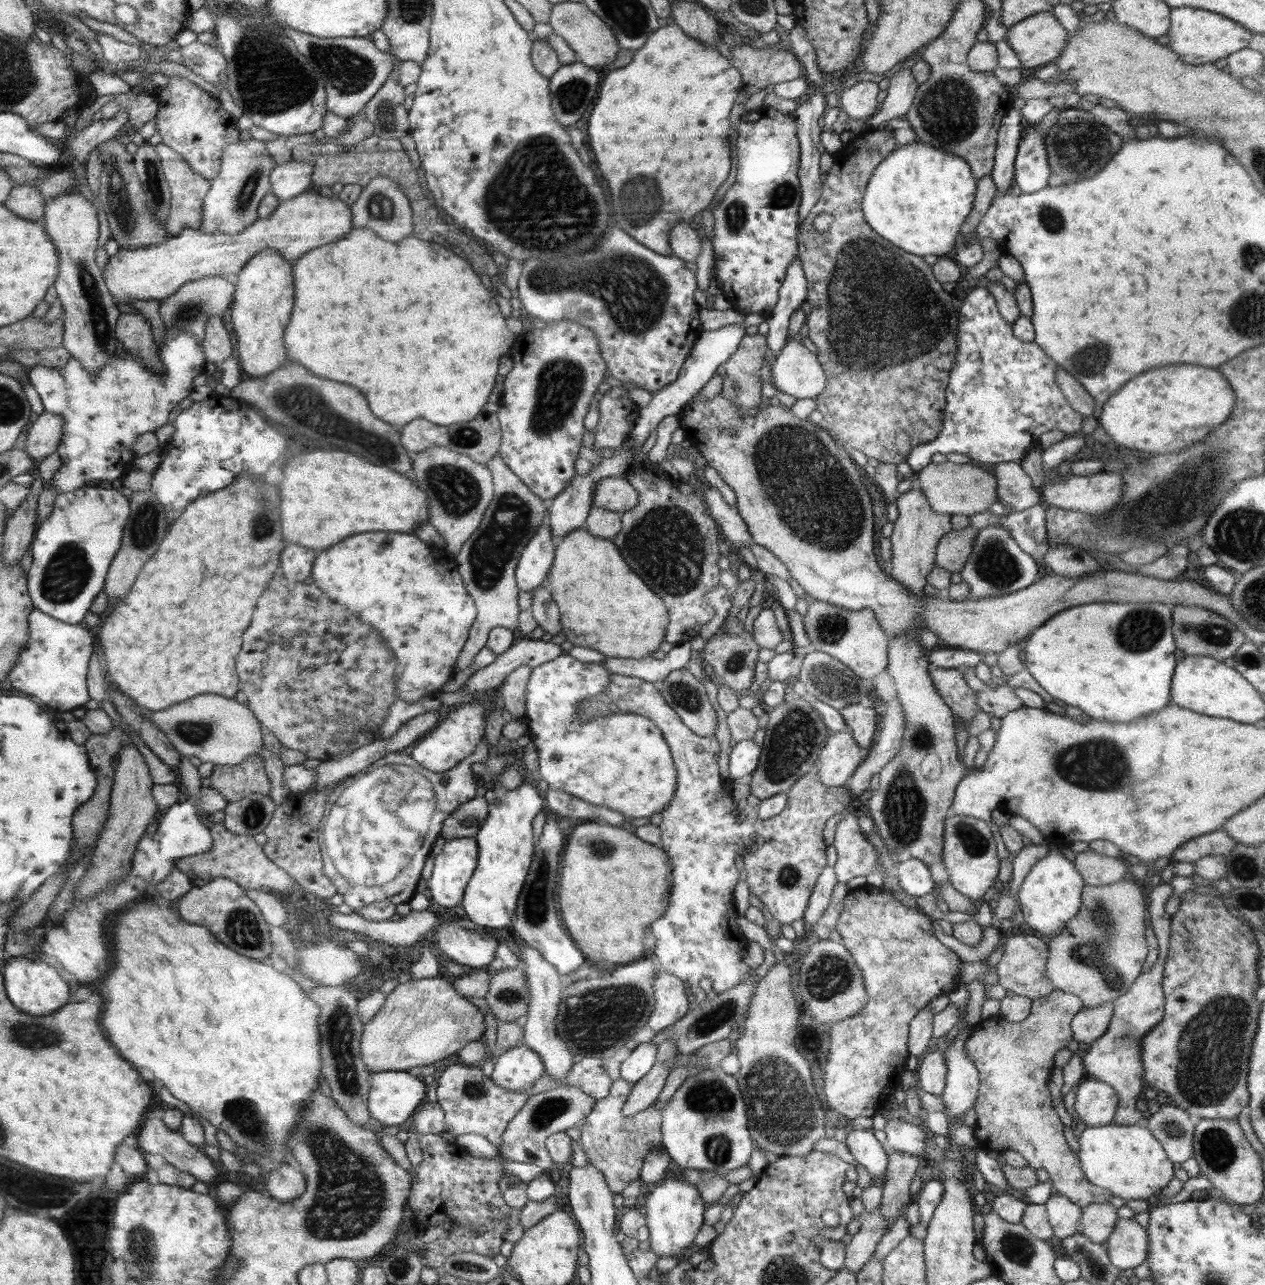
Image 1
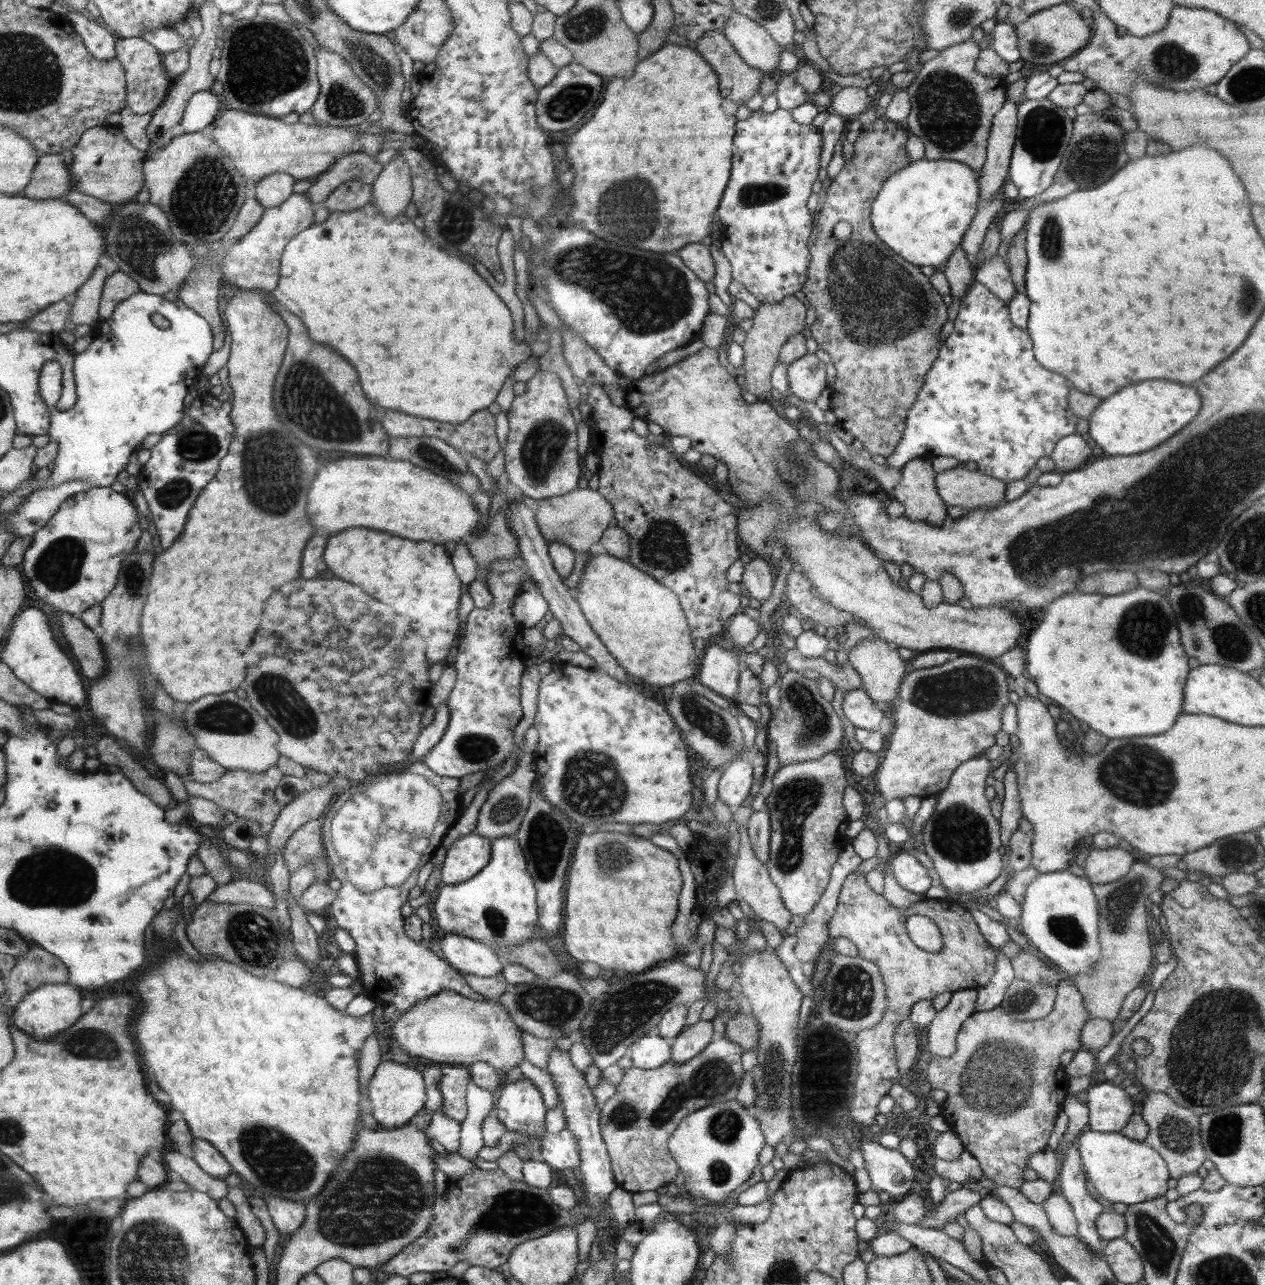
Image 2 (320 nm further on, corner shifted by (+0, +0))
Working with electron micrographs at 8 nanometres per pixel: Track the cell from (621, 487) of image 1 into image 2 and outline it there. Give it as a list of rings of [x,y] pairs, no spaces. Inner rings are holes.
[[[576,488],[559,497],[542,499],[535,520],[547,543],[557,540],[575,552],[586,553],[597,547],[603,532],[614,523],[614,509],[597,489]]]

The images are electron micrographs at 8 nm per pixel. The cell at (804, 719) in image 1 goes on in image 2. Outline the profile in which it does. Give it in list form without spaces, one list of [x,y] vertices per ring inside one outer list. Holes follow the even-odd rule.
[[[793,671],[785,674],[778,679],[780,704],[770,714],[770,720],[767,724],[767,752],[776,750],[780,767],[788,763],[802,762],[808,759],[820,758],[827,752],[838,752],[838,747],[842,744],[843,724],[837,713],[832,708],[828,700],[820,695],[816,679],[810,679],[803,672]]]

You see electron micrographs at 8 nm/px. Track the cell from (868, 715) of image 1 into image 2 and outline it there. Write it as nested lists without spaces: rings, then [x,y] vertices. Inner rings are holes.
[[[862,689],[844,692],[843,711],[855,728],[878,731],[884,720],[882,710]]]

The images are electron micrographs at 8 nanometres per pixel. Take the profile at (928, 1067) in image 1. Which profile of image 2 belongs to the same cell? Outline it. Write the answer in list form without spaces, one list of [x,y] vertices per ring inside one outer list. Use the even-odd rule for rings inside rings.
[[[964,989],[952,993],[952,1000],[948,1002],[948,1006],[937,1012],[933,1021],[928,1027],[928,1050],[934,1056],[940,1058],[950,1058],[956,1052],[957,1032],[962,1028],[963,1022],[974,1014],[977,1002],[977,990]]]

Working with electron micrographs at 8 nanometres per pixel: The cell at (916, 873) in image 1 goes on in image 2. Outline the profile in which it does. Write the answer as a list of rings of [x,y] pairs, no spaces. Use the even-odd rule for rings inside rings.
[[[900,853],[889,864],[889,873],[898,884],[914,894],[925,894],[931,887],[928,870],[910,853]]]

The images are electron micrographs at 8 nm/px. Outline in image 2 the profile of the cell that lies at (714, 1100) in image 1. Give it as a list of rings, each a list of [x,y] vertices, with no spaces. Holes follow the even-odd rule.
[[[733,1098],[705,1106],[682,1118],[669,1138],[668,1148],[685,1174],[684,1186],[688,1194],[719,1204],[752,1176],[752,1171],[759,1164],[758,1154],[766,1143],[751,1110]]]

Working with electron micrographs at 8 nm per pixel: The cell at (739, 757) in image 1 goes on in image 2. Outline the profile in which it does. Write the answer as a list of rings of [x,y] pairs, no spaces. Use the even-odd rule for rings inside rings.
[[[735,758],[725,765],[718,785],[718,797],[732,809],[742,806],[750,794],[752,762],[747,758]]]

